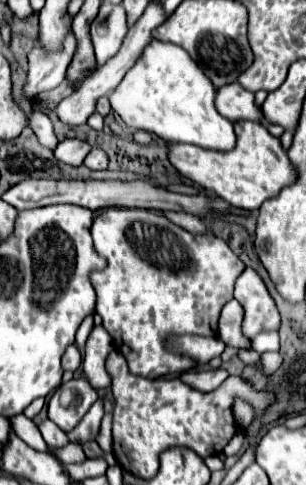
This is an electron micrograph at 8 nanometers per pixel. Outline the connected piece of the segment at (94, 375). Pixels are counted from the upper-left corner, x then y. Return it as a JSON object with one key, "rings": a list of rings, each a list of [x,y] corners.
{"rings":[[[95,326],[91,336],[89,336],[89,342],[85,346],[85,356],[83,356],[83,370],[87,374],[89,384],[95,390],[111,384],[111,376],[105,370],[105,358],[111,352],[111,348],[113,348],[111,346],[111,338],[105,332],[105,328],[103,326]]]}

